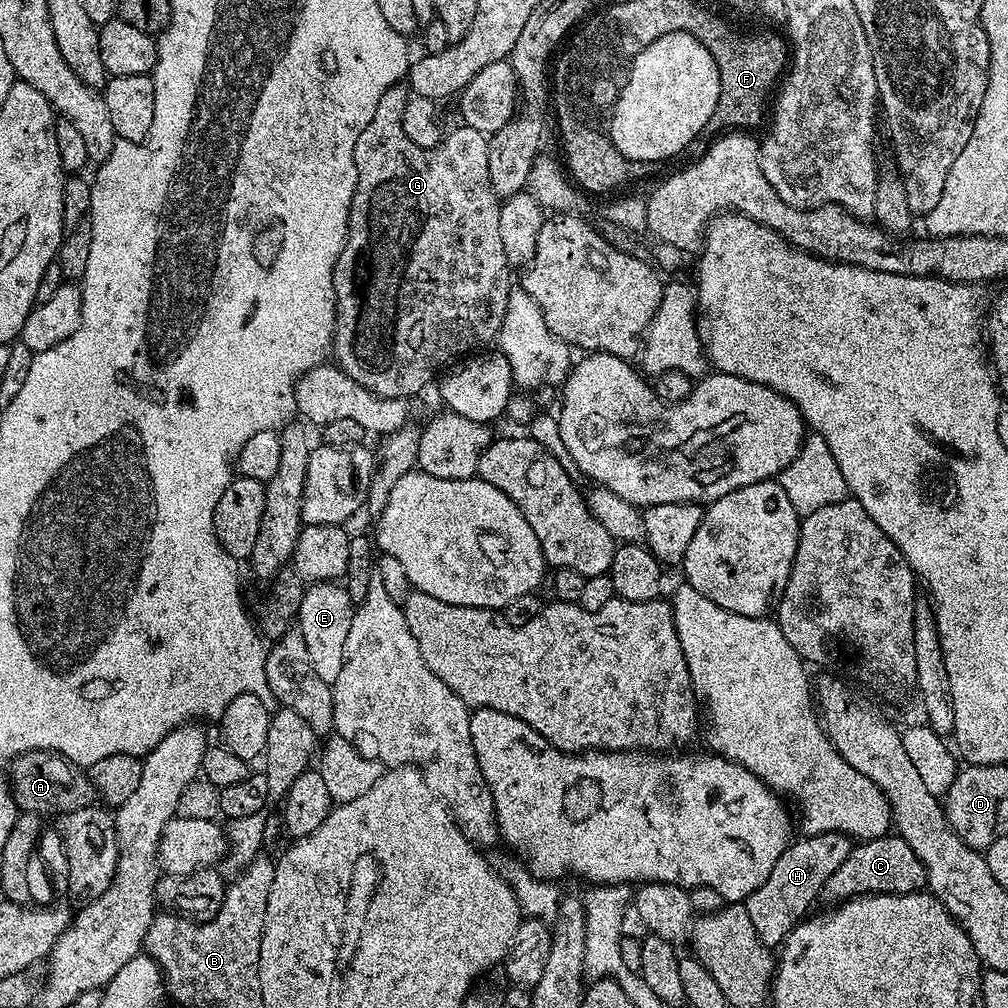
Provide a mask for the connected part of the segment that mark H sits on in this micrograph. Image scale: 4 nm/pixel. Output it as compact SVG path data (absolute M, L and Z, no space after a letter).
M823 832L817 836L805 835L804 840L797 839L788 845L788 849L774 862L774 870L770 870L770 878L754 890L747 898L750 922L754 922L754 930L767 948L775 949L783 945L789 934L801 920L809 915L808 907L823 893L826 878L834 874L846 862L850 850L854 846L853 837L844 832Z

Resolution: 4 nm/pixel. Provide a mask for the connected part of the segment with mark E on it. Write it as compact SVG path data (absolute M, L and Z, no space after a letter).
M325 582L305 587L298 627L302 638L306 638L306 651L310 653L310 662L318 678L327 684L334 683L338 674L342 674L342 653L346 650L353 611L352 599L343 583Z

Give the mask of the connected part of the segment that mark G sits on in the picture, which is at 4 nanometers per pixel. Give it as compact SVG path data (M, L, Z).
M403 83L388 88L386 94L382 94L382 102L378 102L378 110L374 112L374 118L370 118L370 126L366 126L366 130L358 134L358 142L354 146L356 189L348 215L348 237L342 254L338 254L338 262L332 275L336 291L336 329L332 335L331 351L334 353L335 363L347 376L354 378L358 386L366 386L366 390L379 396L399 400L412 398L415 392L422 391L432 379L435 381L436 371L443 364L451 365L453 363L451 360L455 356L463 357L465 354L475 353L491 345L497 339L503 316L508 308L508 296L514 289L513 269L508 263L506 250L502 246L502 234L498 231L501 201L490 186L489 137L473 128L459 126L460 128L454 129L449 136L447 133L438 146L433 148L414 146L414 142L406 138L406 130L402 130L402 114L406 110L408 99L410 99L410 92Z

